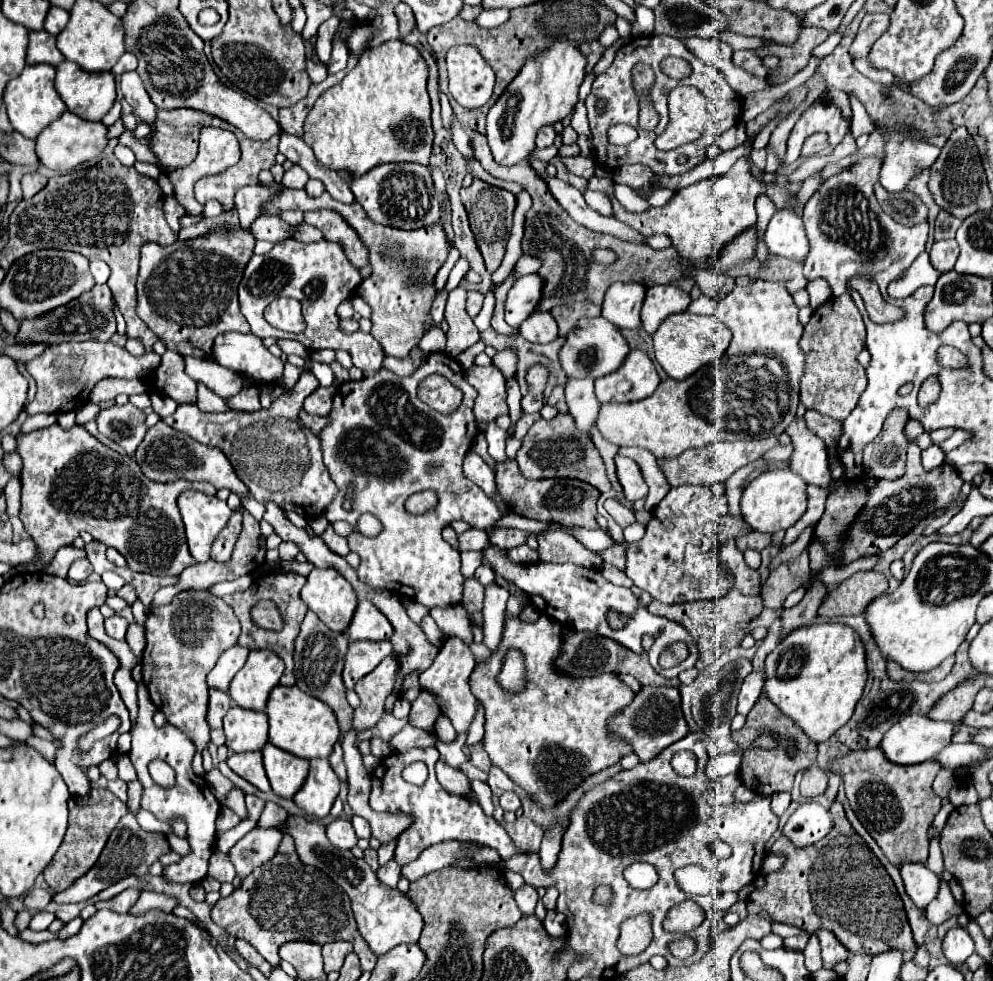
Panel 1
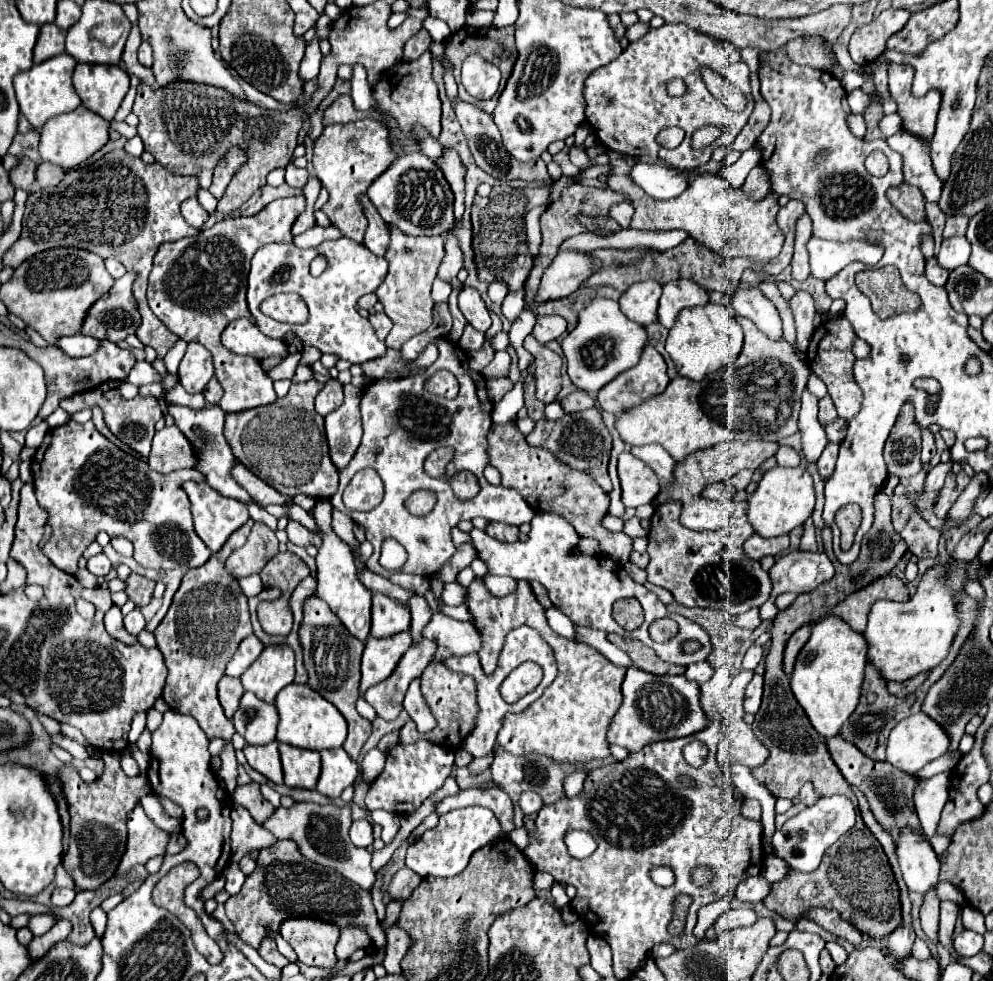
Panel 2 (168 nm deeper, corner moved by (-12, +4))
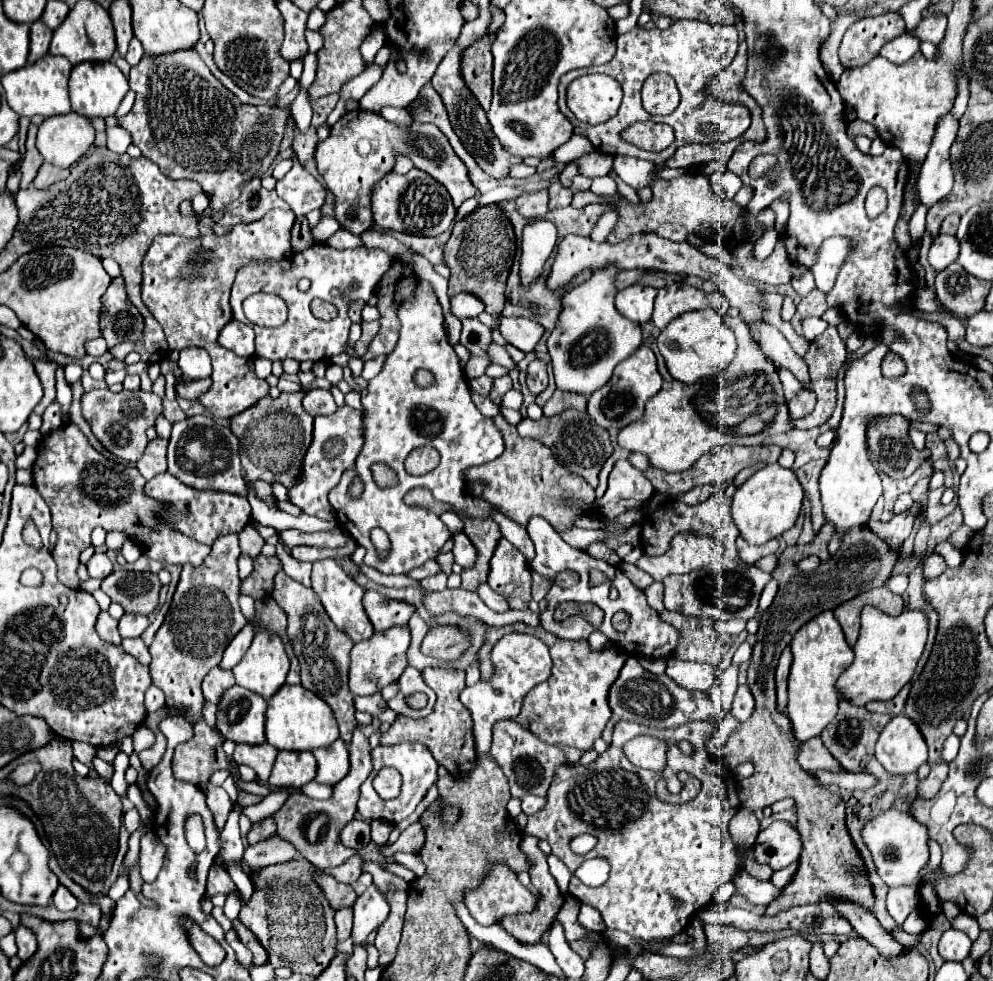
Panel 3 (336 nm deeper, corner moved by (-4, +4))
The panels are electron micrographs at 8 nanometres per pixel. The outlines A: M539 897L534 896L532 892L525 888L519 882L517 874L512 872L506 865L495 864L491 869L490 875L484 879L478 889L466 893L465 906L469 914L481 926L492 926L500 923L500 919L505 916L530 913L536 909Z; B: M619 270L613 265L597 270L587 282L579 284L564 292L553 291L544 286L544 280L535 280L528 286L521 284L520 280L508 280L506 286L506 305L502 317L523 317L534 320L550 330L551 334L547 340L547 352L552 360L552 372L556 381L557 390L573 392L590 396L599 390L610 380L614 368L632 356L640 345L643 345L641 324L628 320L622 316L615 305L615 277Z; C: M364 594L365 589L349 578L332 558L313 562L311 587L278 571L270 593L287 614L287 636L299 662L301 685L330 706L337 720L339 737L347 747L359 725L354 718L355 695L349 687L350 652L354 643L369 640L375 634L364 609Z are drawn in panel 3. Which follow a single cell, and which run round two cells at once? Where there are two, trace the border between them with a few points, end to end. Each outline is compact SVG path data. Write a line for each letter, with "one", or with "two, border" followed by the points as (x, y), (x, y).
A: one
B: two, border (563, 292), (561, 296), (561, 310), (551, 331)
C: two, border (311, 586), (329, 619), (355, 642)

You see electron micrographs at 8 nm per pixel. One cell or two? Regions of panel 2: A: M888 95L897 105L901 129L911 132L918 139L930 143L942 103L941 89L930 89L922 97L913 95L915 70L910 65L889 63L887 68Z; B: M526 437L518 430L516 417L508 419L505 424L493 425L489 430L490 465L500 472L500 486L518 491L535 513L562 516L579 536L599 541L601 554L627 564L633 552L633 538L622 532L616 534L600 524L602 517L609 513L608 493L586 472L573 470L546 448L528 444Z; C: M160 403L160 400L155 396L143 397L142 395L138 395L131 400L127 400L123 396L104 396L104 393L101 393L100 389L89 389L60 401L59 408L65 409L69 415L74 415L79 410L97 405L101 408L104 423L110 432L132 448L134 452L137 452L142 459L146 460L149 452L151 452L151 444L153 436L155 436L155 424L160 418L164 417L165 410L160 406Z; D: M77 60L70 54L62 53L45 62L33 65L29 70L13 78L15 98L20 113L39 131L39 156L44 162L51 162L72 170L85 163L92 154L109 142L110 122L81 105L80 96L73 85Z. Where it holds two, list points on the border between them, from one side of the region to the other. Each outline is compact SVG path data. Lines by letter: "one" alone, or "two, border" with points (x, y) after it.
A: one
B: one
C: one
D: two, border (81, 105), (78, 105), (69, 112), (59, 113), (50, 117), (38, 130)

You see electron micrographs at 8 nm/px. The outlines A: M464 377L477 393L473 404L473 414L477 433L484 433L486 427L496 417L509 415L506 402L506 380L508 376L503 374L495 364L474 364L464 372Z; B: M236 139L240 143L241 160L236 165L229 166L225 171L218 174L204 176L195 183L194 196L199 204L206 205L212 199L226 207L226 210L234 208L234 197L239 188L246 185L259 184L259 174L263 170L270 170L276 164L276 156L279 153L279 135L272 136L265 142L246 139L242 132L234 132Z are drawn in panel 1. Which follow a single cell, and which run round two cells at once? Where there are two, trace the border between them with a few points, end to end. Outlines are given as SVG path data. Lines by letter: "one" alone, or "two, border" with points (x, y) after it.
A: one
B: one

